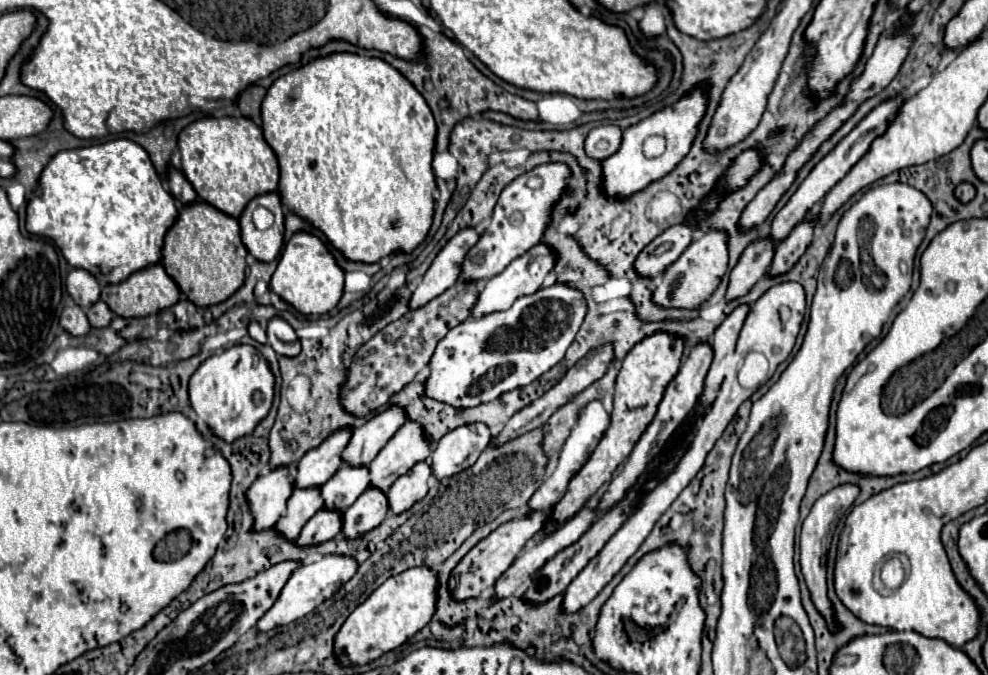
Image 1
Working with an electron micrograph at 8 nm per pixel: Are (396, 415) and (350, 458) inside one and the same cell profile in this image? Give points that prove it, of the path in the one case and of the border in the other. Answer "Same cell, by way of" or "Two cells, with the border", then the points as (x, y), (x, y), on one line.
Same cell, by way of (359, 439)

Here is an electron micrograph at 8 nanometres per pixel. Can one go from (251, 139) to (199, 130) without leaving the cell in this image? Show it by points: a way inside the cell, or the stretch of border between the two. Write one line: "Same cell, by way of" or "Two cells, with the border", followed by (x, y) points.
Same cell, by way of (227, 129)

